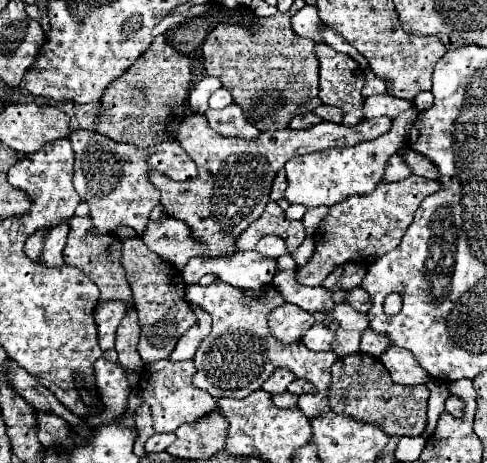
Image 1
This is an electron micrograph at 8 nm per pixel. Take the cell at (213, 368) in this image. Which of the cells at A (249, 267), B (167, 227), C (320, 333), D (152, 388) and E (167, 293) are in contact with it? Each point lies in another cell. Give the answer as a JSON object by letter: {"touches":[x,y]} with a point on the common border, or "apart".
{"A":{"touches":[239,287]},"B":"apart","C":{"touches":[314,350]},"D":{"touches":[199,387]},"E":{"touches":[184,294]}}

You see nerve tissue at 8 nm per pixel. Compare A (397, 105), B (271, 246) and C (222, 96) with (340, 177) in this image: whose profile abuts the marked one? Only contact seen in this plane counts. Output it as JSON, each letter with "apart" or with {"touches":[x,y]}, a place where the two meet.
{"A":{"touches":[402,112]},"B":"apart","C":"apart"}

